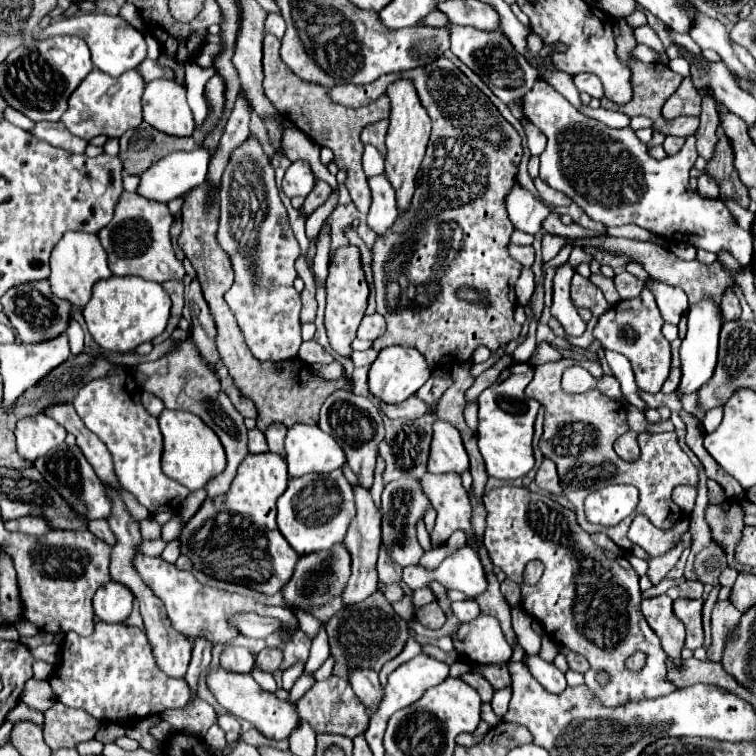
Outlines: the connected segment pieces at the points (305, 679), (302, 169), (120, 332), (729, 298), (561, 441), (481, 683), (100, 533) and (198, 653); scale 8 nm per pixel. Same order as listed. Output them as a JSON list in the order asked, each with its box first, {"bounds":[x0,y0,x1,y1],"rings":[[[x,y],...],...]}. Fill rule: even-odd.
[{"bounds":[286,675,314,703],"rings":[[[302,675],[302,677],[298,677],[298,681],[294,683],[294,687],[290,689],[290,693],[288,693],[288,697],[286,697],[286,701],[288,703],[298,703],[298,699],[310,689],[314,685],[314,677],[312,675]]]},{"bounds":[282,159,316,197],"rings":[[[300,159],[300,161],[294,161],[288,169],[286,169],[286,175],[284,175],[284,181],[282,181],[282,191],[288,195],[288,197],[306,197],[312,187],[316,183],[316,177],[310,169],[310,163]]]},{"bounds":[82,277,170,353],"rings":[[[110,277],[94,285],[92,299],[84,307],[82,315],[92,339],[102,349],[128,353],[134,351],[140,343],[152,341],[164,331],[170,315],[170,305],[170,297],[154,281],[146,281],[142,277]]]},{"bounds":[720,287,742,321],"rings":[[[732,287],[726,289],[726,293],[724,293],[722,301],[720,301],[720,307],[722,307],[722,313],[724,313],[726,321],[732,321],[732,319],[740,317],[740,313],[742,313],[740,301],[738,301],[738,297],[736,297],[736,293],[734,293]]]},{"bounds":[526,359,698,585],"rings":[[[560,359],[560,361],[544,363],[544,365],[536,367],[534,379],[526,387],[526,395],[540,401],[546,409],[546,413],[544,413],[544,435],[540,439],[540,449],[542,449],[544,457],[548,457],[556,463],[562,491],[568,497],[568,501],[574,503],[580,527],[586,529],[588,533],[604,531],[618,547],[622,547],[624,551],[628,551],[636,557],[646,559],[648,561],[648,573],[646,575],[656,585],[676,565],[676,561],[680,559],[683,550],[690,547],[691,534],[687,531],[677,545],[669,550],[666,555],[650,559],[650,555],[646,555],[644,549],[630,543],[630,539],[626,537],[628,527],[630,527],[630,523],[636,515],[646,515],[658,529],[672,529],[674,523],[678,523],[678,519],[682,519],[682,509],[672,501],[672,491],[678,485],[698,487],[698,469],[688,459],[688,455],[682,451],[682,447],[678,445],[678,437],[676,437],[674,431],[672,433],[658,433],[658,435],[640,433],[638,435],[638,445],[640,445],[640,451],[642,451],[640,459],[632,461],[632,463],[622,461],[616,455],[612,445],[620,435],[630,431],[628,421],[626,421],[626,409],[624,409],[622,403],[612,401],[610,397],[606,397],[606,395],[602,395],[600,391],[594,391],[594,389],[584,391],[584,393],[566,393],[560,387],[560,379],[562,379],[564,369],[572,367],[574,363],[576,363],[574,359]],[[606,483],[630,483],[630,485],[634,485],[640,491],[640,503],[634,509],[634,513],[630,513],[622,523],[618,523],[618,527],[598,529],[598,527],[594,527],[586,521],[584,499],[590,491],[594,491],[596,487],[606,485]]]},{"bounds":[462,671,494,703],"rings":[[[472,671],[472,673],[462,675],[462,679],[464,679],[468,685],[472,685],[472,687],[480,693],[480,697],[482,697],[482,701],[484,701],[484,703],[490,703],[490,701],[492,701],[494,689],[492,689],[492,685],[490,685],[490,683],[480,675],[480,673]]]},{"bounds":[90,519,116,545],"rings":[[[106,519],[90,521],[90,531],[92,531],[98,539],[102,539],[104,543],[108,543],[108,545],[114,545],[114,543],[116,543],[116,539],[114,539],[114,535],[112,535],[112,531],[110,531]]]},{"bounds":[184,639,212,695],"rings":[[[196,639],[194,649],[192,649],[192,661],[190,661],[186,677],[184,677],[188,681],[188,685],[190,685],[190,689],[192,689],[192,695],[196,695],[198,677],[200,677],[202,669],[206,669],[210,665],[210,659],[212,659],[210,643],[206,643],[206,639]]]}]

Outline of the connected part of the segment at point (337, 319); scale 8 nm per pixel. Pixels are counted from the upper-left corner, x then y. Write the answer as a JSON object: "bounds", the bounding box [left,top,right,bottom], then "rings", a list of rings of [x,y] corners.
{"bounds":[326,245,368,357],"rings":[[[346,245],[342,247],[336,257],[330,263],[330,273],[326,279],[326,291],[328,291],[328,305],[326,305],[326,331],[328,331],[328,339],[330,345],[336,353],[350,357],[352,355],[352,341],[356,339],[356,331],[358,325],[364,317],[366,311],[366,301],[368,301],[368,285],[364,281],[364,271],[360,265],[360,253],[358,247]]]}

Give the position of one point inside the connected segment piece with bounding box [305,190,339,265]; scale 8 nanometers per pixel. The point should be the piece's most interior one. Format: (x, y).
(314, 222)

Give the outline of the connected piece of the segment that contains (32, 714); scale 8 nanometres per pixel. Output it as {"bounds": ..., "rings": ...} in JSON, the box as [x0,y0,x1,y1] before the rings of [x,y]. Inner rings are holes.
{"bounds":[8,703,44,725],"rings":[[[18,703],[10,713],[8,713],[8,721],[10,723],[18,723],[18,721],[32,721],[36,725],[44,725],[44,715],[38,713],[38,711],[32,711],[28,709],[24,703]]]}

